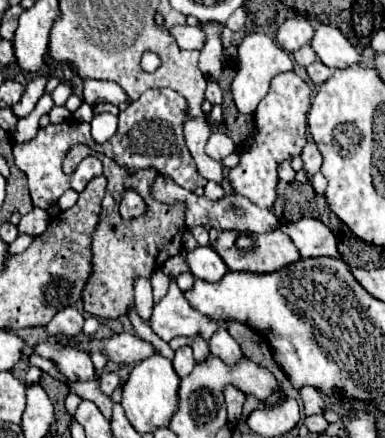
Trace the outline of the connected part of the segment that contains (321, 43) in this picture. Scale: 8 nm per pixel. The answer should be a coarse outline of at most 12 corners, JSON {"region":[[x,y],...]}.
{"region":[[318,26],[312,48],[330,68],[352,68],[364,58],[338,28]]}

